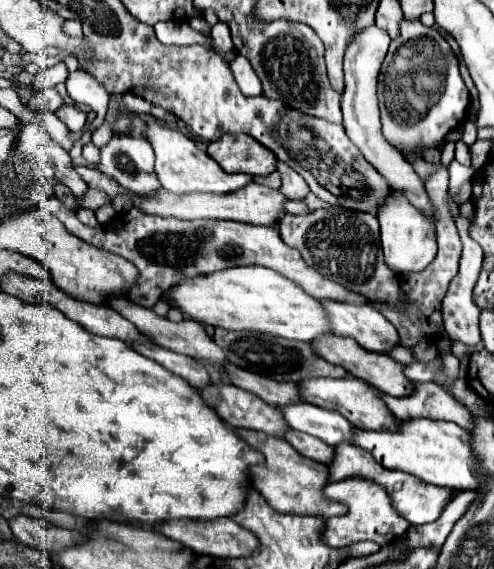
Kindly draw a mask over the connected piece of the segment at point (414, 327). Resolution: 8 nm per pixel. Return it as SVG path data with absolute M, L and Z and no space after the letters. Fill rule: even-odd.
M441 165L427 181L425 181L425 189L431 197L431 201L437 207L437 215L439 215L439 223L437 223L437 243L439 243L439 253L433 259L433 263L421 271L421 273L409 273L409 275L399 275L399 283L403 287L403 291L409 295L409 315L405 313L397 313L389 307L379 307L375 305L399 331L401 337L401 345L403 347L413 347L419 339L433 339L439 333L441 327L441 301L445 297L445 291L451 283L451 279L457 275L459 269L459 255L461 255L461 239L459 233L455 229L455 221L451 219L451 213L447 209L445 197L447 197L447 187L449 187L449 167Z

